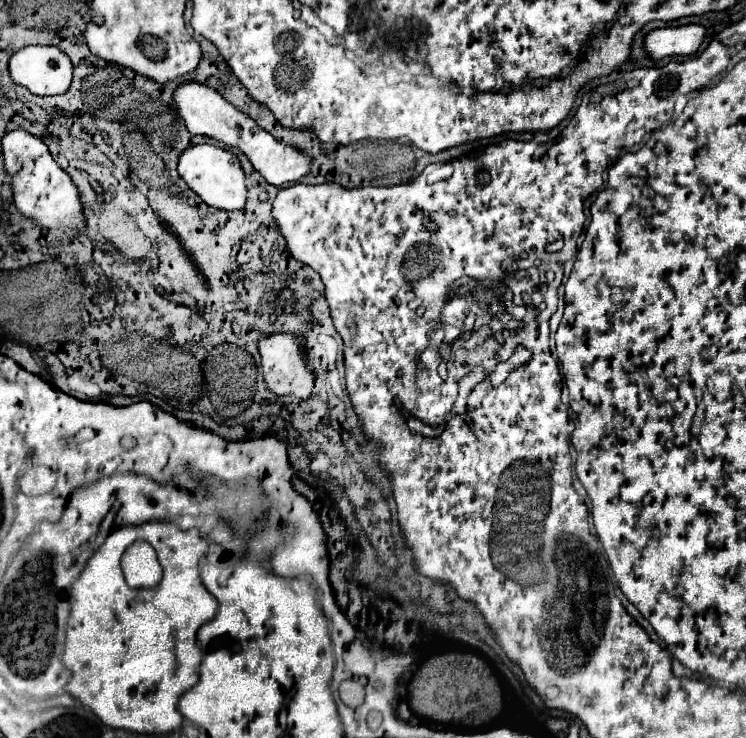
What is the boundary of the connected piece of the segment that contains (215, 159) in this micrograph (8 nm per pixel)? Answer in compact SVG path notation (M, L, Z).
M190 145L180 153L178 157L178 175L184 179L184 183L208 205L214 209L234 211L242 209L246 203L246 185L244 185L244 171L240 167L240 161L234 153L214 147L214 145Z

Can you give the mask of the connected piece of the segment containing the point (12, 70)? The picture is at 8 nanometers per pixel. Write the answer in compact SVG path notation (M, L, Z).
M28 45L18 49L8 61L8 73L16 85L26 87L34 95L60 95L68 89L72 79L72 63L58 49L48 45Z

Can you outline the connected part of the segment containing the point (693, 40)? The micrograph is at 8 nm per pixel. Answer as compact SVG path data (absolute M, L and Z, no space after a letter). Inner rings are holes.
M702 25L654 29L644 37L644 51L654 61L674 55L692 55L698 51L704 33L706 29Z

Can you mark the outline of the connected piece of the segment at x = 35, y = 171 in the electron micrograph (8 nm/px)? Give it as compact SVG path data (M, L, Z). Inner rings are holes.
M10 131L2 137L2 155L4 171L12 177L10 185L14 205L22 217L34 221L44 231L54 231L58 227L86 227L86 215L78 187L72 183L70 175L54 161L42 139L26 131Z

